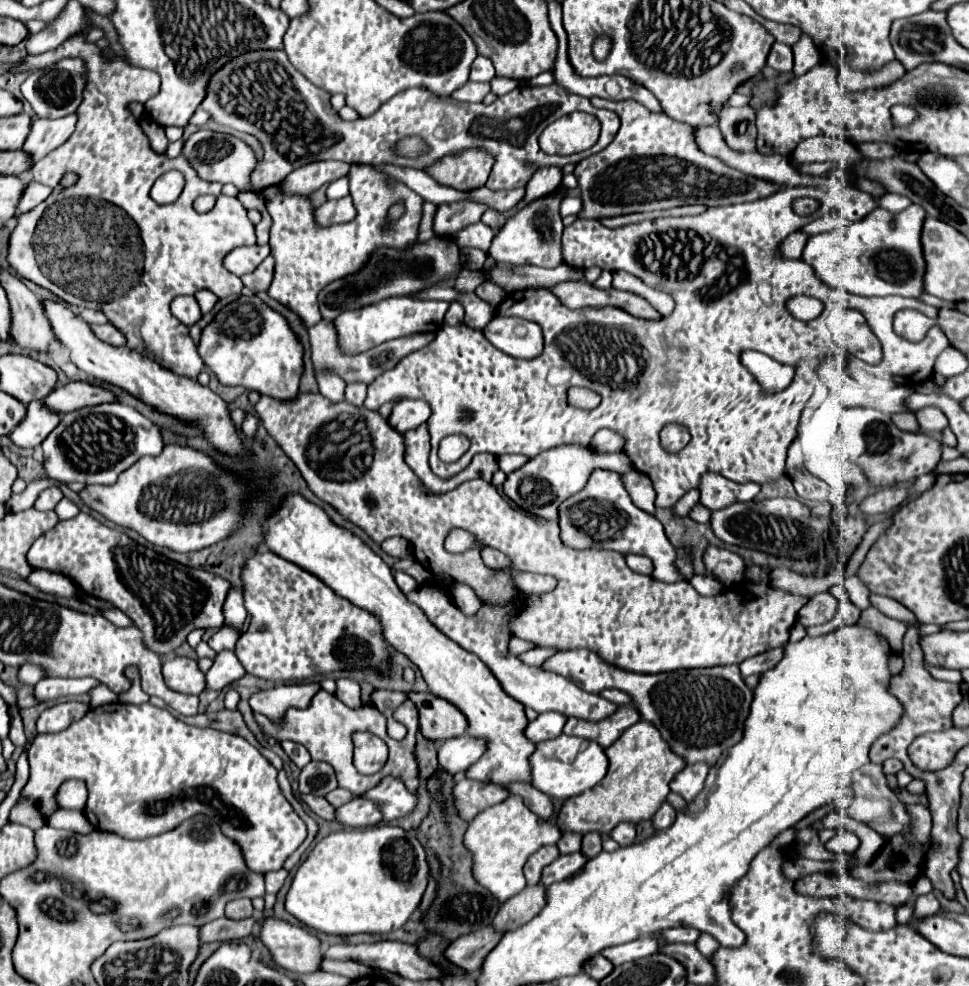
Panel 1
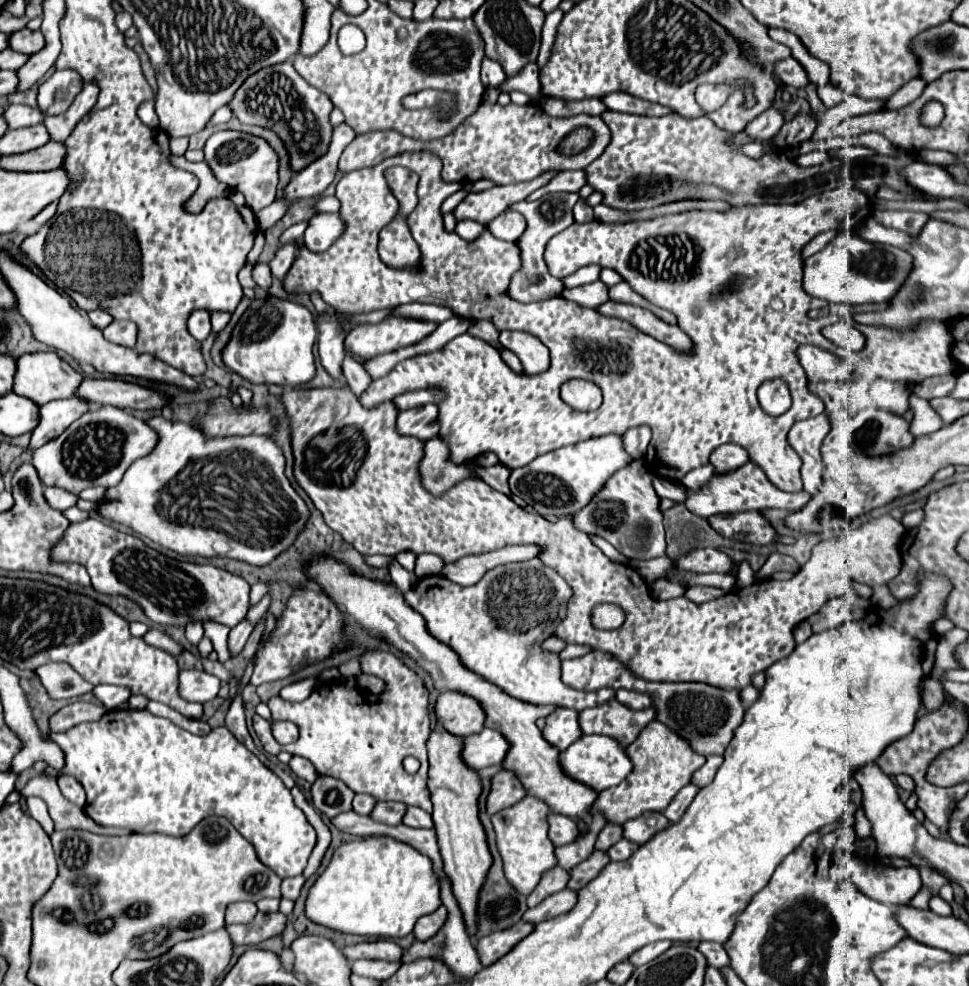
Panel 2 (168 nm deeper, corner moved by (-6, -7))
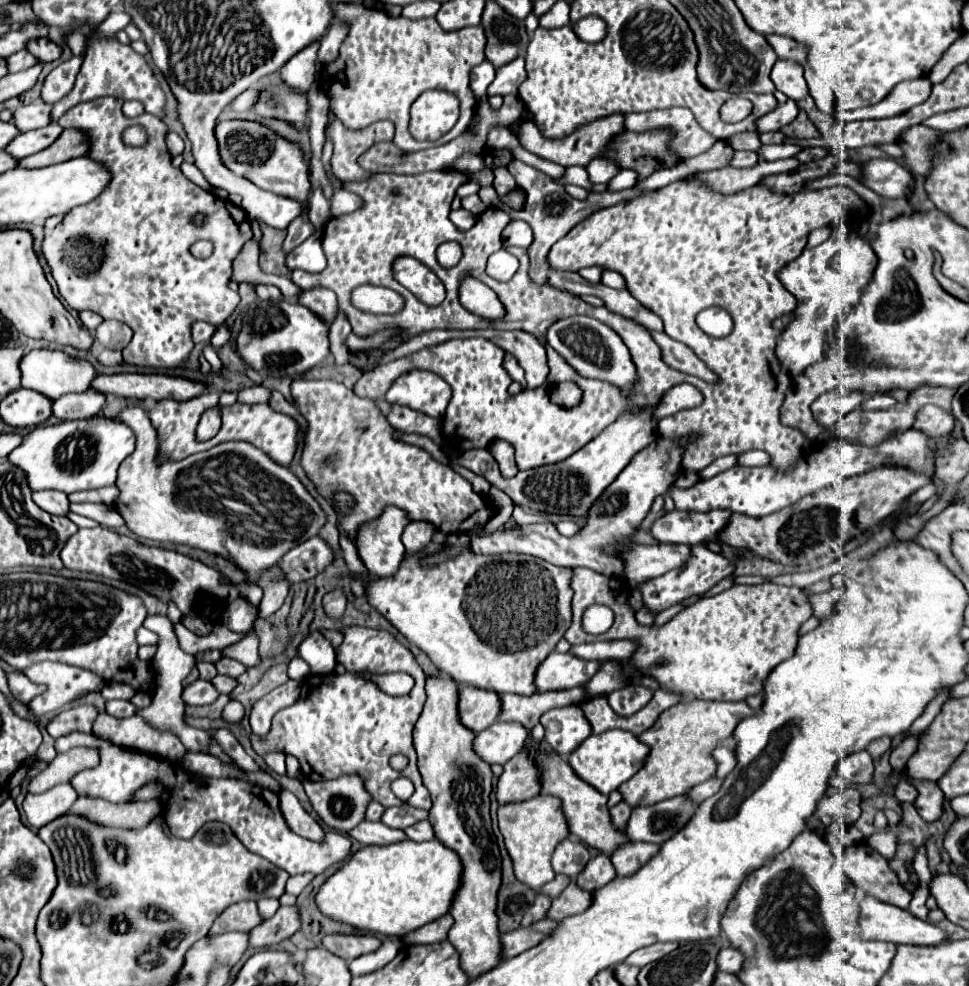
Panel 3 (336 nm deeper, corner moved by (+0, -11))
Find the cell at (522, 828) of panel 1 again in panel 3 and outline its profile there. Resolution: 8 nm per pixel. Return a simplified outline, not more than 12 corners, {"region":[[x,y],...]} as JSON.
{"region":[[560,799],[498,807],[516,879],[538,891],[568,835]]}

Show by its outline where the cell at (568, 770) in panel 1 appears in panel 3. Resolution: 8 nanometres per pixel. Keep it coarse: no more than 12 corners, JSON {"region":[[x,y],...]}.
{"region":[[630,731],[590,735],[570,753],[580,779],[608,795],[640,771]]}

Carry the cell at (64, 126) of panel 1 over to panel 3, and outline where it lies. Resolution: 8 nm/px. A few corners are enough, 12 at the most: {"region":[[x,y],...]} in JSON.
{"region":[[114,37],[94,39],[74,89],[52,123],[106,97],[136,99],[162,115],[162,93],[142,55]]}

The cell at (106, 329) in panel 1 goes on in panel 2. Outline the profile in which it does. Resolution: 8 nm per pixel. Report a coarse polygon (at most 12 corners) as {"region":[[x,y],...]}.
{"region":[[112,321],[104,337],[116,345],[134,347],[136,323]]}

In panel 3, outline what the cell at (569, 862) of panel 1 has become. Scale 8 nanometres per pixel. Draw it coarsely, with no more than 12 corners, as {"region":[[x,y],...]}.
{"region":[[606,853],[592,857],[576,885],[594,891],[616,871]]}

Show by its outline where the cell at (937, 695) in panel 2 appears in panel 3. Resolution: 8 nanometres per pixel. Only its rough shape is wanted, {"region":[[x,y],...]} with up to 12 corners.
{"region":[[922,733],[906,737],[892,753],[890,765],[898,771],[916,753]]}

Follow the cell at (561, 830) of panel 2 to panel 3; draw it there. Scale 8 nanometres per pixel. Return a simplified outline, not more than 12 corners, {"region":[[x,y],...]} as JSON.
{"region":[[566,837],[552,853],[552,867],[576,879],[590,853]]}

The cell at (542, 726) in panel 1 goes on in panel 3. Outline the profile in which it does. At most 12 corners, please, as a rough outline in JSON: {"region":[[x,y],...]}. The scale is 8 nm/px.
{"region":[[578,705],[550,709],[544,741],[572,753],[592,731]]}

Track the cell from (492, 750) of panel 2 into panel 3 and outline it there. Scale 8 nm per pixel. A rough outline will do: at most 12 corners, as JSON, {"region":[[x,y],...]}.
{"region":[[496,721],[472,747],[488,765],[504,765],[522,749],[528,731]]}

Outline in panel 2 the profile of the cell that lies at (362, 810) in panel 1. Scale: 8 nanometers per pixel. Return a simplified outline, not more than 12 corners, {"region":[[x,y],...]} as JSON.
{"region":[[378,801],[370,817],[400,825],[406,805]]}

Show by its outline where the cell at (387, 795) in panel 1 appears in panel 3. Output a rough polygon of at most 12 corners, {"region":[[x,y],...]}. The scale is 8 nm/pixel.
{"region":[[430,821],[414,823],[404,831],[412,841],[430,841]]}

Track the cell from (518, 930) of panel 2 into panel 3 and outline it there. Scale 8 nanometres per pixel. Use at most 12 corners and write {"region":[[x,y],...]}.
{"region":[[550,919],[502,935],[502,961],[538,945],[558,923]]}

